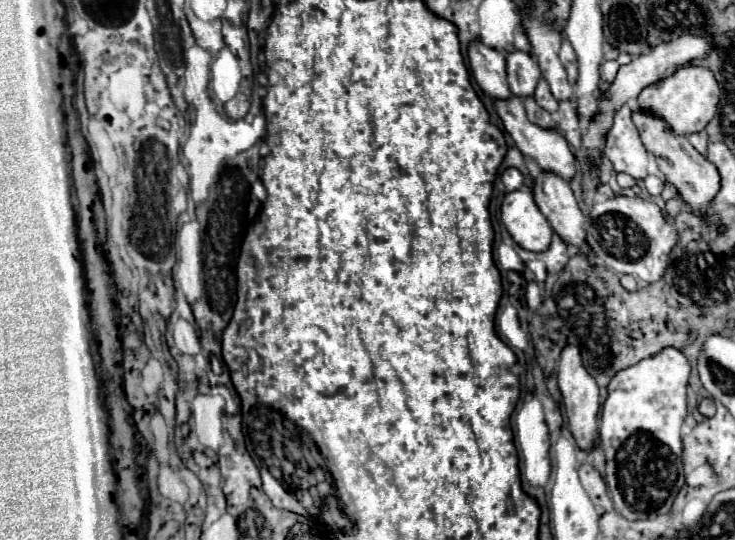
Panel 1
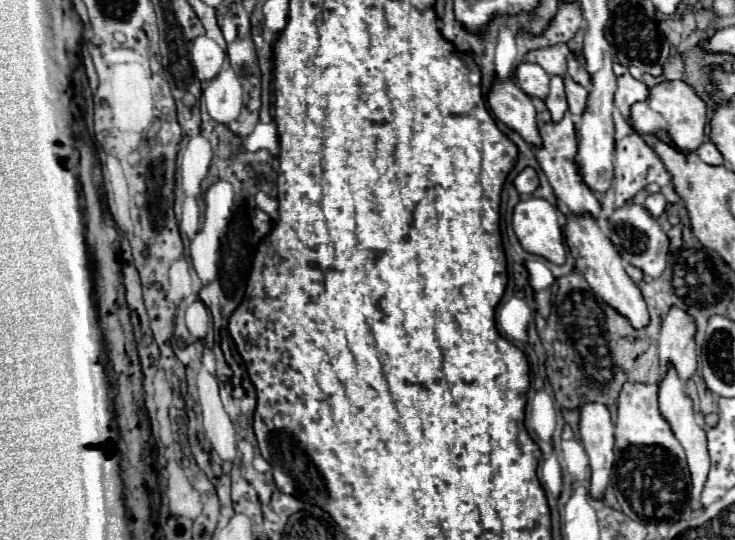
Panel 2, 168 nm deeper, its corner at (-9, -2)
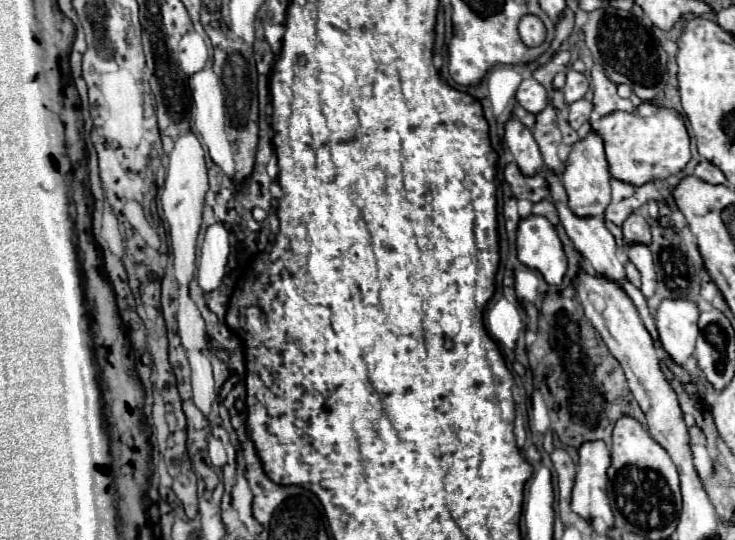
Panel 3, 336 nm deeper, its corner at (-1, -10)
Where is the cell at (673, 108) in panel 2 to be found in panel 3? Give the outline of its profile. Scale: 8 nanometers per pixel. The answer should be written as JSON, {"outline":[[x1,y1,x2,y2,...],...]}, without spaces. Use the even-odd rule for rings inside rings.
{"outline":[[642,103,634,113,616,111,606,117,598,117,596,121,592,119,590,127,602,137,610,175,618,181,640,187,642,183,676,175,690,161,690,139,684,119,672,109]]}

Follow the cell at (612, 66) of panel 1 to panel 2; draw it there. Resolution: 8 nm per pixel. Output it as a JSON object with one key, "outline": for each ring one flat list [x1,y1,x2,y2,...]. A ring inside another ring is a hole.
{"outline":[[614,63,614,73,616,73,616,79,618,79,618,89,616,89,616,95,614,95,614,103,624,119,628,121,630,119,630,107,636,103,636,101,644,101,646,95,648,95,648,87,634,79,628,69,620,63]]}

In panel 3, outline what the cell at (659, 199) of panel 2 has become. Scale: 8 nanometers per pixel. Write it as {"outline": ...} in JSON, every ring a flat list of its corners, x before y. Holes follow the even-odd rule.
{"outline":[[632,213,624,227,622,227,622,235,624,235,624,243,646,243,650,245,650,225,648,221,638,215,638,213]]}

